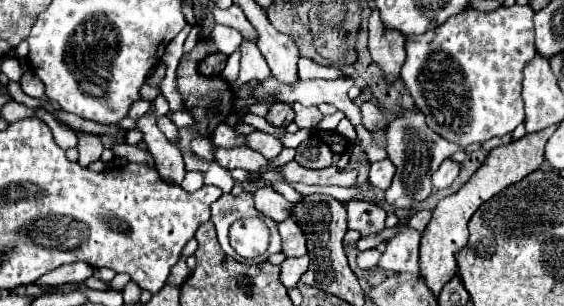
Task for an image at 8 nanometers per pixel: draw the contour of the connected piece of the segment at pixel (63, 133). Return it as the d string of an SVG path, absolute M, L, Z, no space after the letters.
M43 107L36 109L36 117L42 119L54 133L54 141L62 147L62 149L70 149L70 147L78 147L78 135L68 129L68 127L62 127L60 123L54 119L53 115L47 112Z

